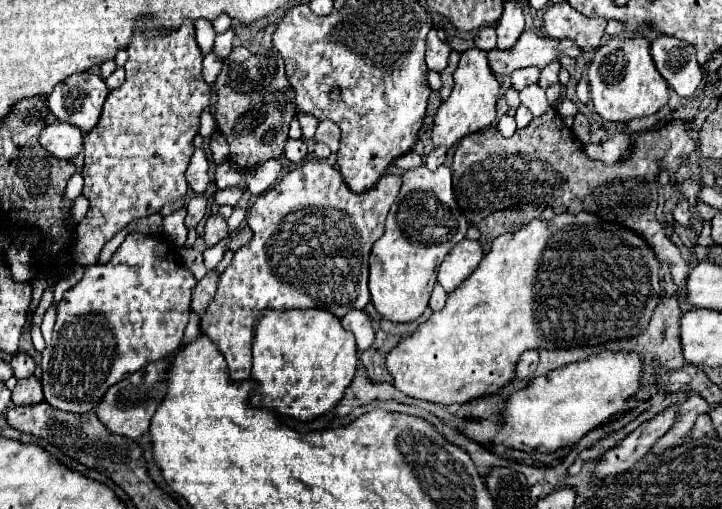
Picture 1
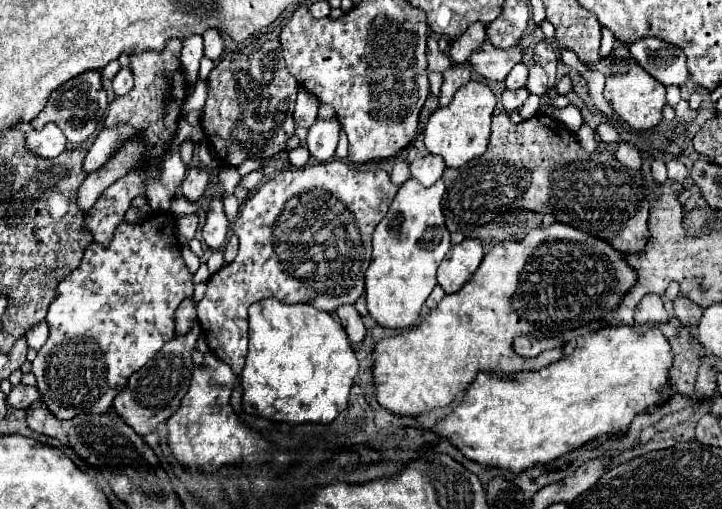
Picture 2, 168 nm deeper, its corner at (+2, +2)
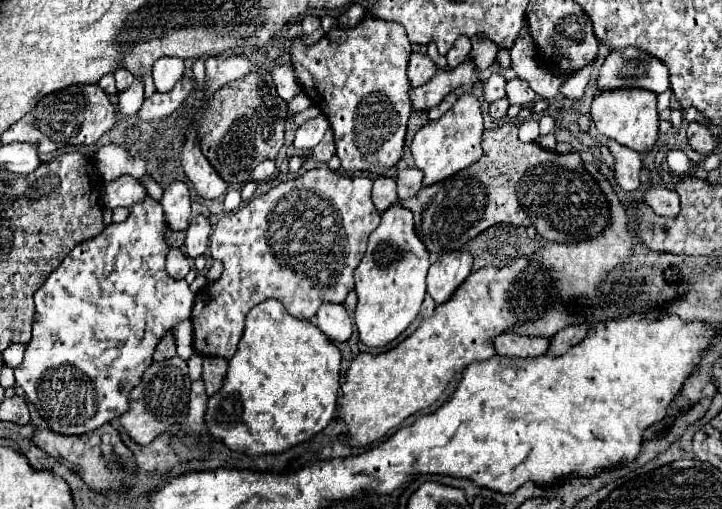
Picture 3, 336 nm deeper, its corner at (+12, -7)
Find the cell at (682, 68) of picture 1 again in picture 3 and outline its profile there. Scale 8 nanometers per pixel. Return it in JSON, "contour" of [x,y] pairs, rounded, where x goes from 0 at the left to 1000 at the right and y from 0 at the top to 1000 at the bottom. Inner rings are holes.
{"contour":[[[881,92],[850,96],[837,116],[831,143],[823,163],[823,183],[853,179],[853,175],[898,175],[917,183],[928,171],[925,136],[917,120]]]}

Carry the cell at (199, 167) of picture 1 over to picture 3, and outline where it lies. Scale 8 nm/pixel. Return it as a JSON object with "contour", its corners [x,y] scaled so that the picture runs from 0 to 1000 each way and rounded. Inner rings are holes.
{"contour":[[[238,356],[227,367],[222,391],[230,422],[230,438],[238,454],[255,454],[263,438],[263,367],[255,356]]]}

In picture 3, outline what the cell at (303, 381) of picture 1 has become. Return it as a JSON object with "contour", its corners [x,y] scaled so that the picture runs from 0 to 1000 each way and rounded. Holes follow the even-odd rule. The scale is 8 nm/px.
{"contour":[[[368,587],[355,599],[341,623],[341,650],[330,690],[316,709],[310,756],[288,784],[283,831],[294,859],[307,862],[327,890],[363,894],[388,890],[443,851],[463,819],[471,764],[471,690],[443,654],[432,631],[407,627],[382,587]]]}

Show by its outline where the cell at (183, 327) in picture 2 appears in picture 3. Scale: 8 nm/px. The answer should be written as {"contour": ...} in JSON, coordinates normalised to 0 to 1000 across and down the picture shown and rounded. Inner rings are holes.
{"contour":[[[235,650],[224,662],[224,670],[219,674],[216,690],[213,690],[213,709],[227,709],[227,705],[235,705],[244,697],[244,678],[241,678],[241,666],[235,658]]]}

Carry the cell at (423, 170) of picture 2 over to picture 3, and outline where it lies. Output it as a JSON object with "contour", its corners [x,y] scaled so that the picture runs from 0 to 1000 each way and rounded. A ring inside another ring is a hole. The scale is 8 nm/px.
{"contour":[[[560,332],[551,340],[548,360],[551,360],[551,387],[554,391],[565,391],[573,387],[582,367],[584,367],[584,348],[587,340],[582,340],[579,332]]]}

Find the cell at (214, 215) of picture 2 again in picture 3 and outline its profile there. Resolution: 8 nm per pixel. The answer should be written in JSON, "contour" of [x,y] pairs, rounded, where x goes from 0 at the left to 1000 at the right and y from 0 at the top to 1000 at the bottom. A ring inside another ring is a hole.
{"contour":[[[274,422],[263,434],[263,446],[258,454],[258,501],[263,509],[271,509],[288,493],[288,473],[291,473],[291,434],[283,422]]]}

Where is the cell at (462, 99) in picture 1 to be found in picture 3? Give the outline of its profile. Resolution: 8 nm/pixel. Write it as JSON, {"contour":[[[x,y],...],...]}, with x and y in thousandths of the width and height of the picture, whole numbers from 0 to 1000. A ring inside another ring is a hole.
{"contour":[[[640,187],[629,210],[623,218],[615,222],[612,234],[607,238],[593,238],[584,253],[579,253],[579,261],[573,265],[571,277],[571,308],[576,320],[576,332],[582,332],[587,340],[587,363],[601,363],[640,332],[645,332],[648,324],[659,320],[668,308],[668,261],[670,261],[670,246],[668,246],[668,218],[665,218],[665,198],[657,187]]]}

